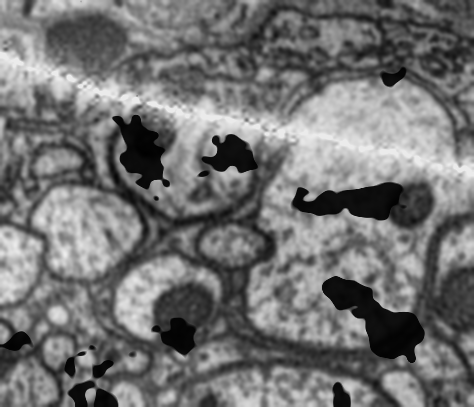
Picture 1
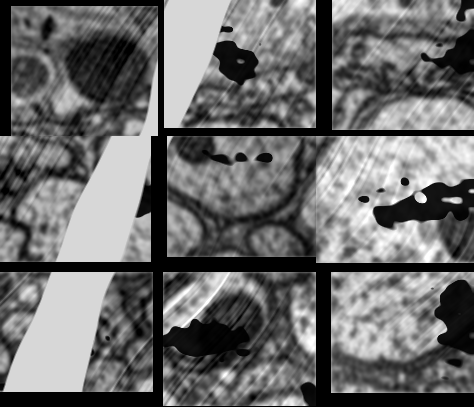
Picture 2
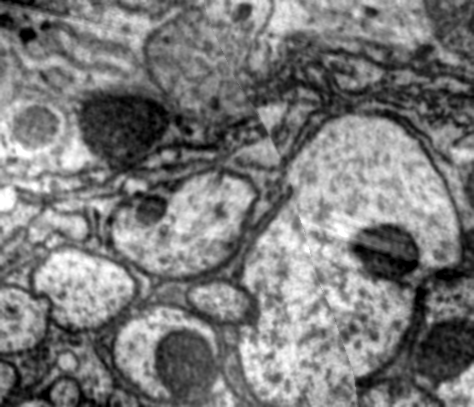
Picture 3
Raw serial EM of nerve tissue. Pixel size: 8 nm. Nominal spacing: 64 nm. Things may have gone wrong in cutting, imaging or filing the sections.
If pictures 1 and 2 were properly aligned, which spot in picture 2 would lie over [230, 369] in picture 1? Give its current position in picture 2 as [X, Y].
[285, 392]

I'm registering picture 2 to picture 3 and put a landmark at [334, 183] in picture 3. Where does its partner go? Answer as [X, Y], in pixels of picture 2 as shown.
[381, 167]

